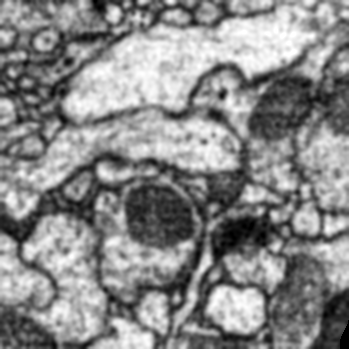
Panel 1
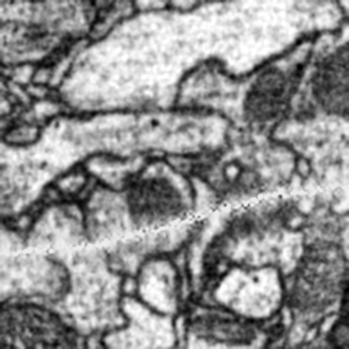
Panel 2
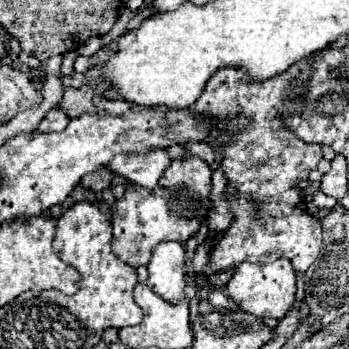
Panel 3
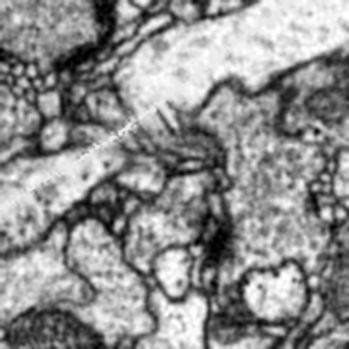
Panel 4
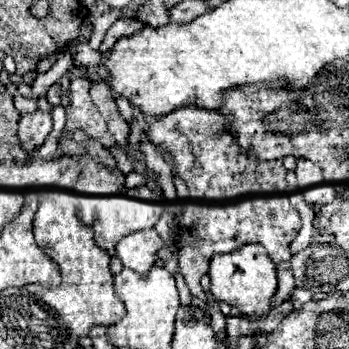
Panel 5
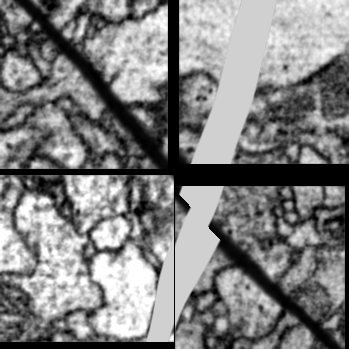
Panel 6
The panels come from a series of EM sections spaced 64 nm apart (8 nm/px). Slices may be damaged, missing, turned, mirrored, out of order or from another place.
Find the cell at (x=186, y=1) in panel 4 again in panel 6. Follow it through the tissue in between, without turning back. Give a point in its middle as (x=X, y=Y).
(x=114, y=8)

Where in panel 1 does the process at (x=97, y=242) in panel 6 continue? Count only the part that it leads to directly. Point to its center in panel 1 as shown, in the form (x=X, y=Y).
(x=153, y=308)

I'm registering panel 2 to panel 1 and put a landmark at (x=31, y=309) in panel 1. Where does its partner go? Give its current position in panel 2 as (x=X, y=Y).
(x=47, y=298)

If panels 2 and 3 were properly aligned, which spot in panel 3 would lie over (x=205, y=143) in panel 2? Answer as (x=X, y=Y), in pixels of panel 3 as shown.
(x=234, y=136)

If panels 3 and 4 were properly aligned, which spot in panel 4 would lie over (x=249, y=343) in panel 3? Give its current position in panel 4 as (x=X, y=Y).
(x=263, y=348)

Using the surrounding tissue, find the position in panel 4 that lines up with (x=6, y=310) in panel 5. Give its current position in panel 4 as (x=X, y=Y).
(x=36, y=327)

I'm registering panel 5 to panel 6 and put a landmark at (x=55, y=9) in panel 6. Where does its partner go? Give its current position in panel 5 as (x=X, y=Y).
(x=82, y=20)

